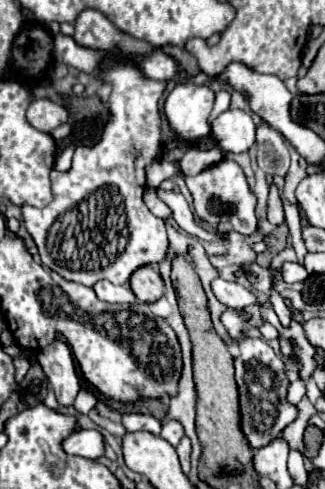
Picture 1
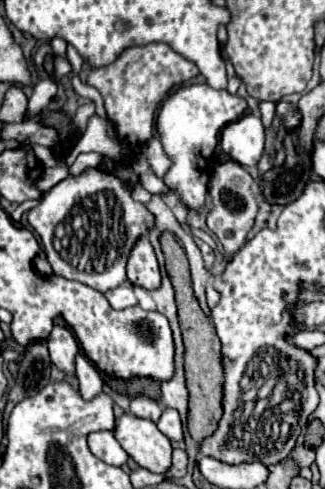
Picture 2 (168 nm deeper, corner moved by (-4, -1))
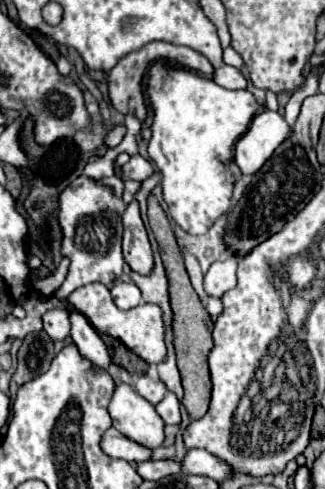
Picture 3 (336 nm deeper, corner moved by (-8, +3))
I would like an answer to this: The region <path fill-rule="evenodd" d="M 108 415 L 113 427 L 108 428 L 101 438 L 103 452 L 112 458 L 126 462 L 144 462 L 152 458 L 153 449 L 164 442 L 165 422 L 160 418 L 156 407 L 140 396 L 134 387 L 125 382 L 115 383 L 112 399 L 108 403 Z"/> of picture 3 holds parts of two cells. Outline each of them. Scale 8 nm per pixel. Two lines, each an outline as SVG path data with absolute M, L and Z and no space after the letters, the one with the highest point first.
M125 382L115 383L108 415L113 427L129 440L156 449L164 442L165 422L156 407Z
M110 427L101 438L103 452L112 458L126 460L126 462L144 462L152 458L153 449L129 440L127 436Z

